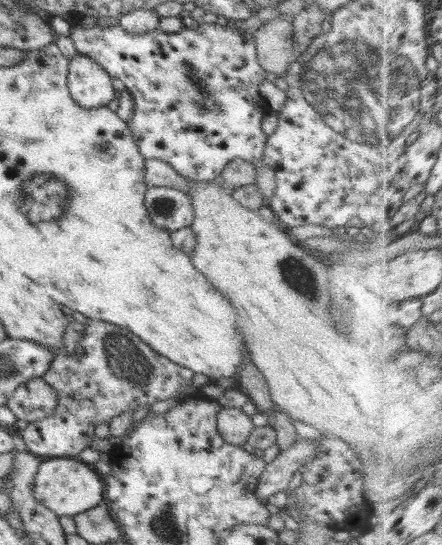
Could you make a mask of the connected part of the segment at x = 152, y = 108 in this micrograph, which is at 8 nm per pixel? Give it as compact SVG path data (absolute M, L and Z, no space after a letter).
M229 20L228 24L222 26L217 23L200 23L195 28L182 27L178 32L166 33L160 28L144 33L130 33L124 31L121 25L99 27L98 25L84 28L81 25L72 26L70 28L70 37L76 46L76 51L83 54L85 58L91 58L93 62L97 62L97 66L101 66L105 70L105 74L109 74L109 78L119 78L125 85L125 88L131 94L134 102L133 118L127 122L133 141L136 142L139 152L145 159L159 159L171 165L171 168L177 174L184 175L184 178L190 180L206 180L212 182L214 178L218 178L225 168L225 165L232 161L233 158L242 158L253 166L262 160L265 143L268 136L261 129L263 118L269 113L268 104L259 93L259 86L263 81L267 80L267 73L261 68L256 58L256 42L253 34L245 31L239 31L233 25L236 20Z

